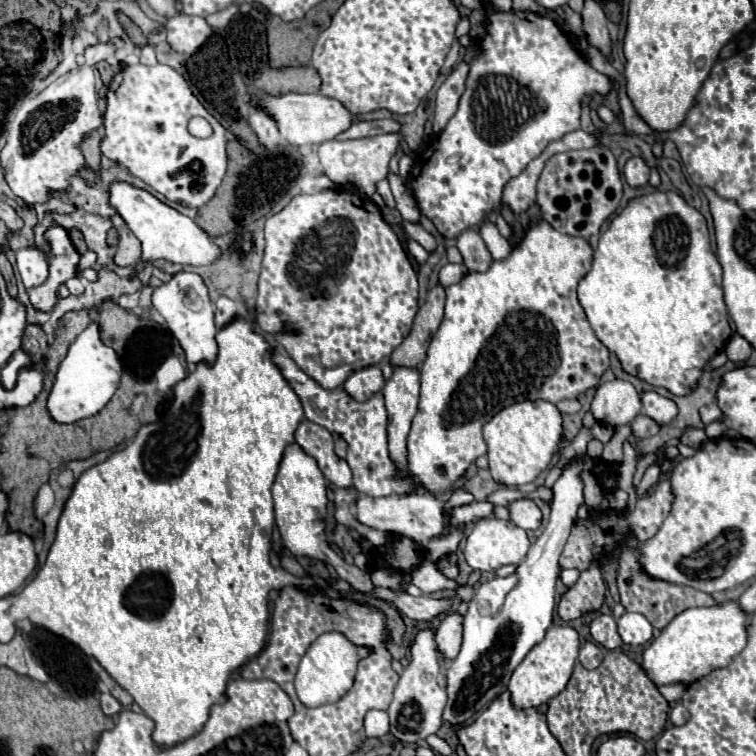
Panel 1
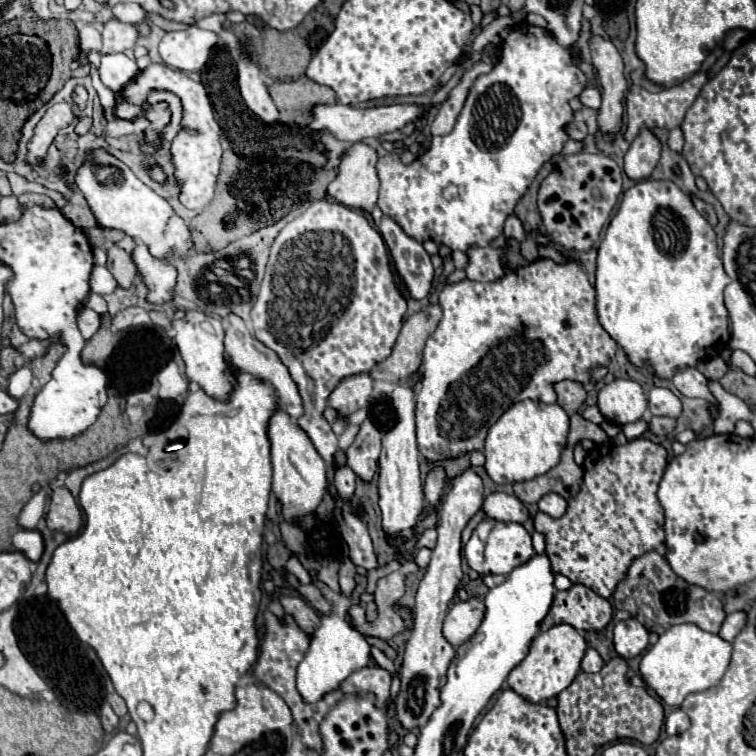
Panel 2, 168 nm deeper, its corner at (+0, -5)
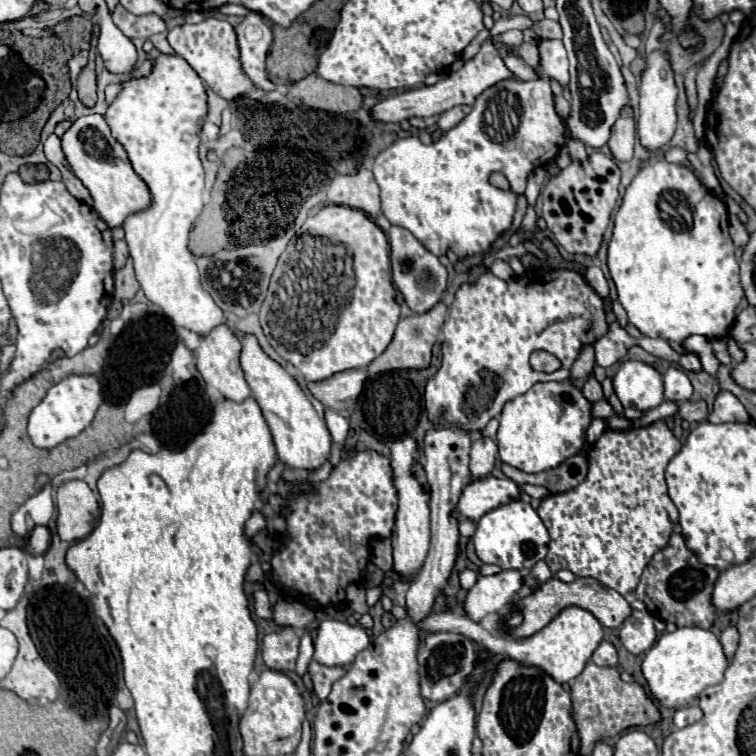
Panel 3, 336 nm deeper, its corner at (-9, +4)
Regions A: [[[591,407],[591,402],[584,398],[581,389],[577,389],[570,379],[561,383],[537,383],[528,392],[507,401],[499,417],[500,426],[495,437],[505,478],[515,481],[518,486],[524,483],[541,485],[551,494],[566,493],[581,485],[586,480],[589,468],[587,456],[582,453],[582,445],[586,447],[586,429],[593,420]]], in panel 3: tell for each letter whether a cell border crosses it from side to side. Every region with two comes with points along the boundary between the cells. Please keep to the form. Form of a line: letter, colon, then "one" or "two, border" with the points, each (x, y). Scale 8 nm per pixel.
A: two, border (581, 452), (578, 451), (556, 466), (539, 472), (526, 472), (509, 464), (503, 464)

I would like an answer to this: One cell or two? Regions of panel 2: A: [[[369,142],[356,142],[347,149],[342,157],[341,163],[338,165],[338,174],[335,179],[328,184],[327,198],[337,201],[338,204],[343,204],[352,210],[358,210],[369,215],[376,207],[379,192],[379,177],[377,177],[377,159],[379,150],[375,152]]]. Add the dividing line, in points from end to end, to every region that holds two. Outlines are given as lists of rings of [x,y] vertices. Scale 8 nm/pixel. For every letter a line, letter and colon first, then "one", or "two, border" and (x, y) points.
A: one

